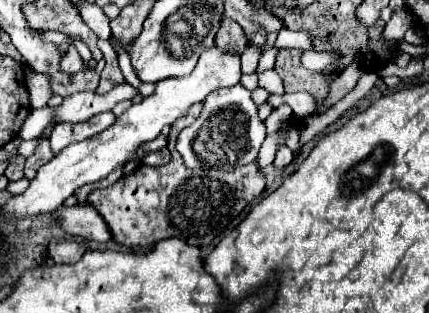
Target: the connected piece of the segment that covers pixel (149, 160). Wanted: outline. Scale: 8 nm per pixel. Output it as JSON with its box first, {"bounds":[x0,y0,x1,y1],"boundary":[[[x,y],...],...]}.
{"bounds":[142,147,170,165],"boundary":[[[164,147],[160,151],[154,151],[154,153],[146,153],[142,157],[142,163],[144,165],[162,165],[162,163],[168,163],[170,161],[170,151]]]}

